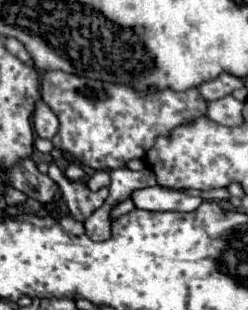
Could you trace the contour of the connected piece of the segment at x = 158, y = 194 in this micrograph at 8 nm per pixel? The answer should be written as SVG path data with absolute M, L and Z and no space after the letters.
M145 187L133 193L133 203L137 209L145 211L195 211L203 199L193 197L181 189L165 189L165 187Z

